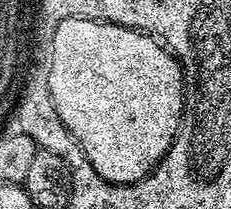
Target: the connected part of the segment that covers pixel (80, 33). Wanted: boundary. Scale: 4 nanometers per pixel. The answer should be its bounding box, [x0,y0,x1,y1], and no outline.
[48,16,184,184]

